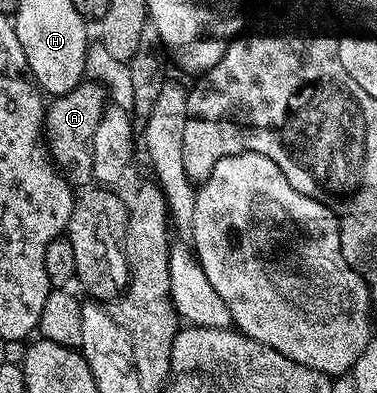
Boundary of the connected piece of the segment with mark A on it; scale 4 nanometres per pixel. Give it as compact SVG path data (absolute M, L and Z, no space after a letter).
M83 80L71 92L58 94L45 107L43 133L58 170L77 188L85 188L93 182L93 145L95 131L107 105L107 91L97 81Z

